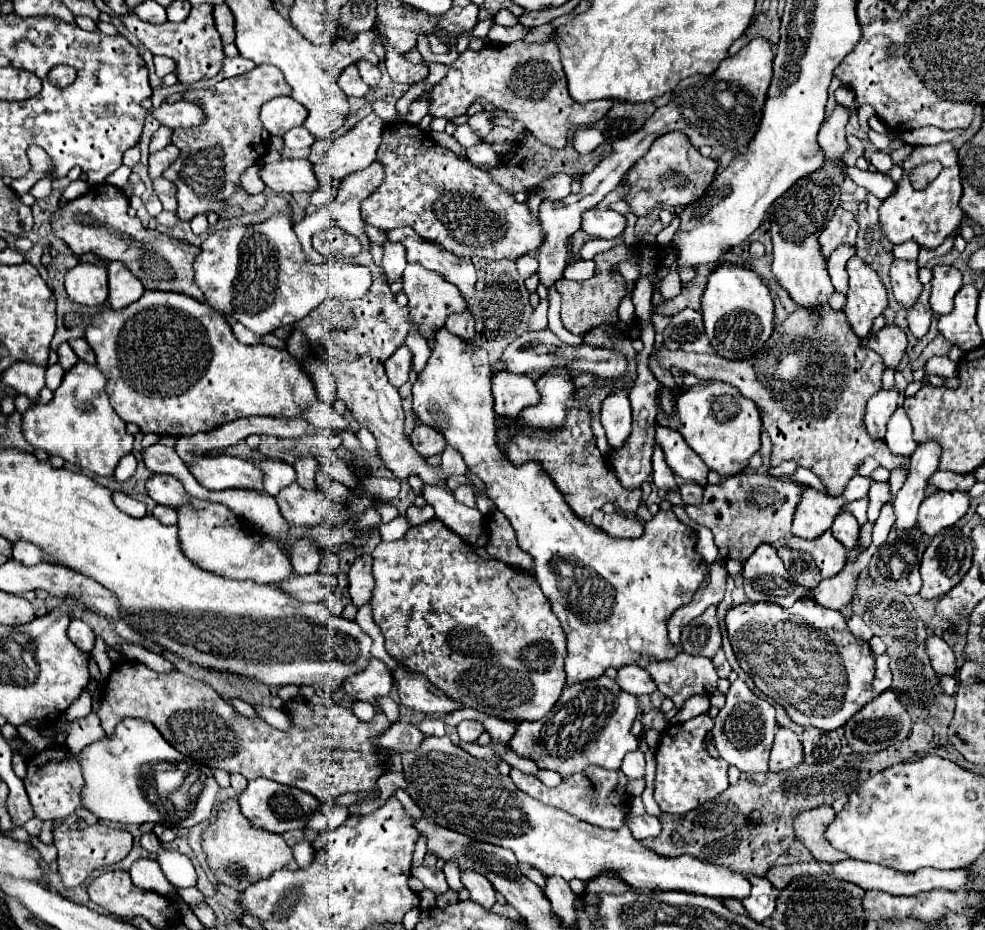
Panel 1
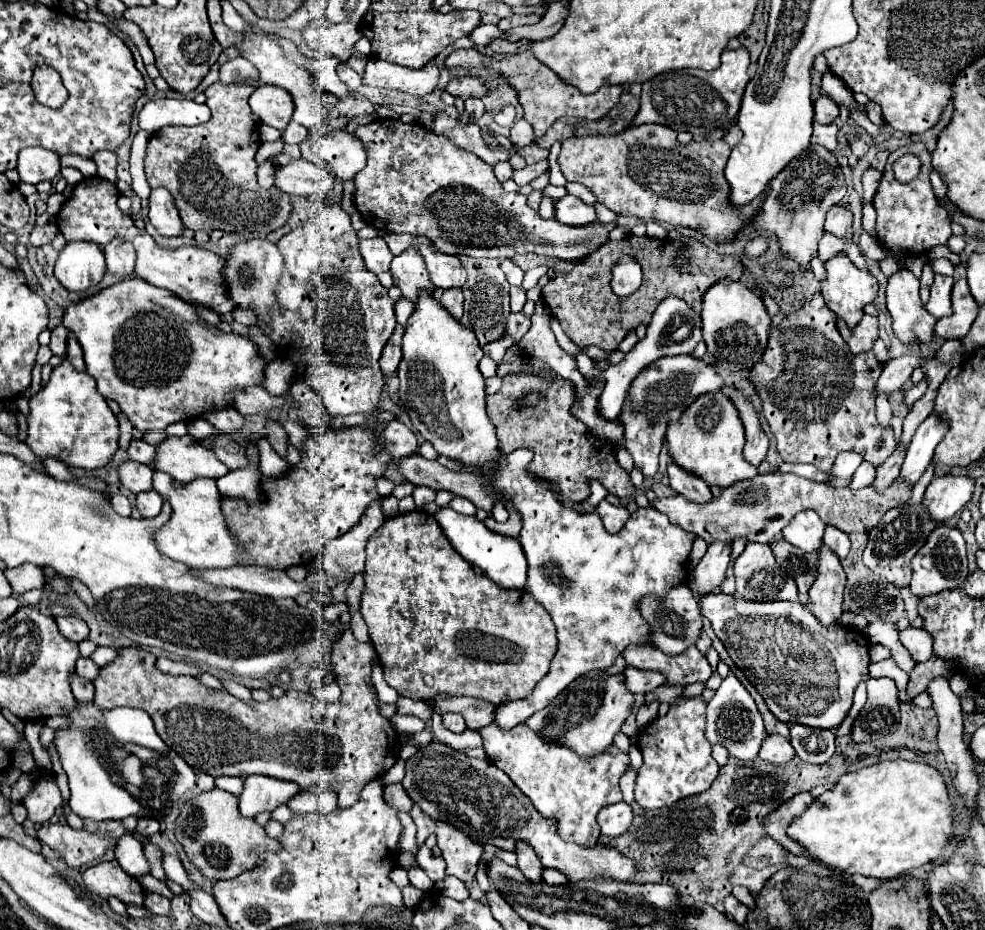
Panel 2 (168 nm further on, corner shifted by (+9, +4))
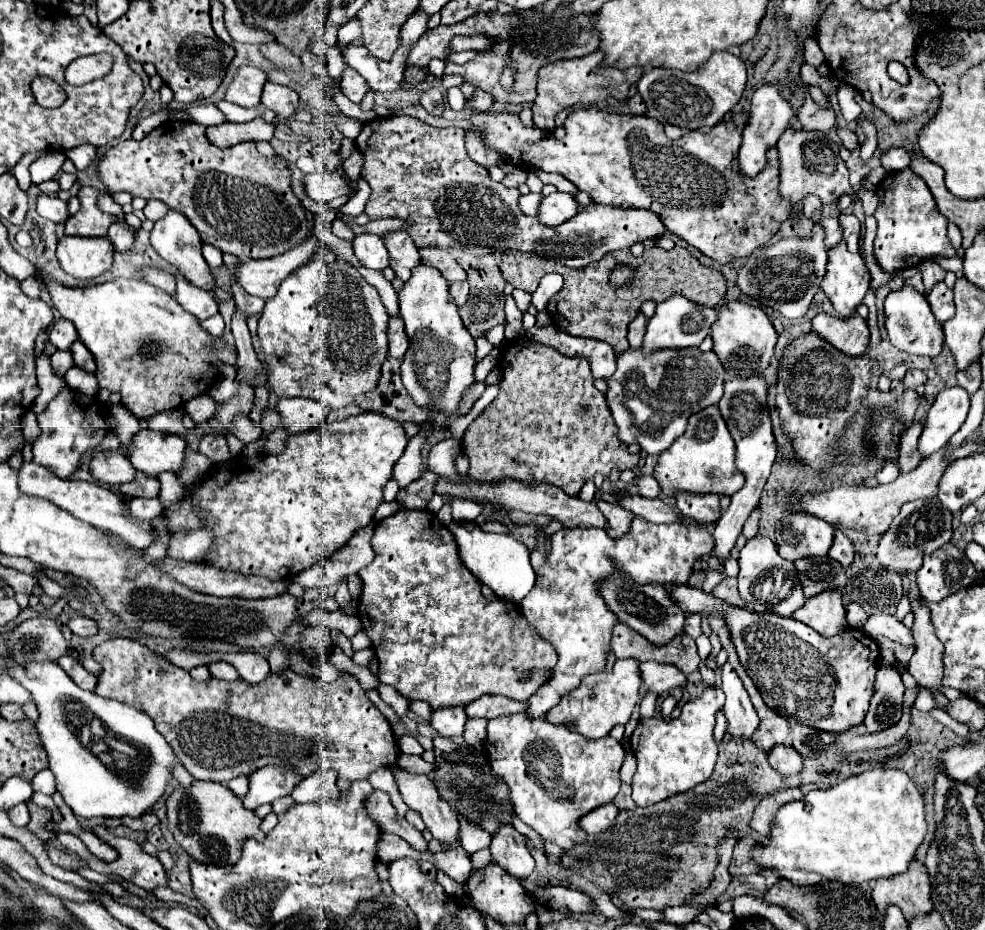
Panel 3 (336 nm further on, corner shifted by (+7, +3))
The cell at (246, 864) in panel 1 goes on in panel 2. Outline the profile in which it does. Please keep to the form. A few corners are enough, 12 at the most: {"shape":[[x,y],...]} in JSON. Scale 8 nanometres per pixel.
{"shape":[[221,789],[185,803],[175,837],[211,881],[253,869],[271,839]]}

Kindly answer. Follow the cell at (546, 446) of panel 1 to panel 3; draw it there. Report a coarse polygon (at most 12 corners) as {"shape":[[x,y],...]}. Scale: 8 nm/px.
{"shape":[[503,344],[475,480],[577,496],[637,466],[587,358]]}

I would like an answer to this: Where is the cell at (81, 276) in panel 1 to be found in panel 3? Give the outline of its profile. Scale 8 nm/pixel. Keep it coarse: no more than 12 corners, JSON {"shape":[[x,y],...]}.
{"shape":[[63,236],[61,268],[75,278],[95,278],[111,268],[109,238]]}

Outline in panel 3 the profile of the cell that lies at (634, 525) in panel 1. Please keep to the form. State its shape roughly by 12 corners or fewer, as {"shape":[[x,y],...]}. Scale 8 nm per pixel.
{"shape":[[599,500],[601,514],[609,522],[609,536],[629,532],[631,512]]}

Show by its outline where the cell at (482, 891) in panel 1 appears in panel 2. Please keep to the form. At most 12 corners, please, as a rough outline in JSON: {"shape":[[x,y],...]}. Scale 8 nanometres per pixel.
{"shape":[[447,823],[437,847],[447,875],[475,881],[483,847]]}

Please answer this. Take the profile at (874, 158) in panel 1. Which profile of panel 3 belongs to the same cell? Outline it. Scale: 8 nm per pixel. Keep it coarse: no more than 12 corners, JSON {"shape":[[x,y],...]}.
{"shape":[[837,126],[837,136],[847,150],[859,146],[859,138],[849,128]]}

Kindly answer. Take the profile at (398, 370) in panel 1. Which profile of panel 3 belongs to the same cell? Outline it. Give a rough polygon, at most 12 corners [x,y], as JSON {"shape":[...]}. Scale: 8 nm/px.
{"shape":[[389,320],[389,356],[401,358],[409,346],[403,320]]}

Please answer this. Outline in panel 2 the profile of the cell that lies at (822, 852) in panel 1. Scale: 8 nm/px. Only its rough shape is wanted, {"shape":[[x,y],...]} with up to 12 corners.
{"shape":[[799,793],[775,809],[765,821],[767,835],[793,855],[805,855],[801,843],[789,839],[789,823],[809,803],[811,793]]}

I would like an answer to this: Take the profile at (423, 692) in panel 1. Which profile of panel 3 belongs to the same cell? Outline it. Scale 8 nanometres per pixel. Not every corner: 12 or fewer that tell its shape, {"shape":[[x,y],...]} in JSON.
{"shape":[[481,696],[467,716],[491,720],[527,710],[527,702]]}

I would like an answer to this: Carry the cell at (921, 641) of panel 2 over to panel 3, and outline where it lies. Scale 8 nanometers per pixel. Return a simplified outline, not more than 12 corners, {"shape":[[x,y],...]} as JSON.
{"shape":[[891,614],[869,616],[861,630],[913,646],[913,636]]}

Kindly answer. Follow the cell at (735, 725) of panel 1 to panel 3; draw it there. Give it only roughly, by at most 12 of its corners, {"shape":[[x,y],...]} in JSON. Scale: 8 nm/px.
{"shape":[[729,662],[721,668],[727,732],[751,734],[759,718]]}

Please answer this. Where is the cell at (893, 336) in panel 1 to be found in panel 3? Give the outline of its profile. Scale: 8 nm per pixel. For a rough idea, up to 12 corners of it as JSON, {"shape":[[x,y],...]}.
{"shape":[[817,314],[815,334],[847,356],[861,356],[869,330],[859,314]]}

